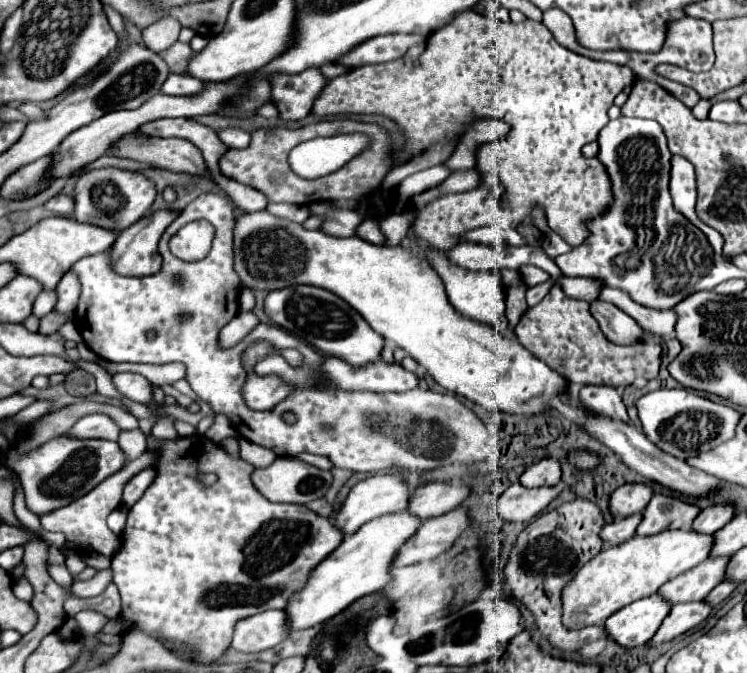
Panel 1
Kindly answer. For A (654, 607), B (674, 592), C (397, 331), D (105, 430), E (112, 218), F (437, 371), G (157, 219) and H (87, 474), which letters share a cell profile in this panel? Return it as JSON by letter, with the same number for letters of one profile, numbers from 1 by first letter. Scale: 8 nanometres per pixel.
{"A":1,"B":2,"C":3,"D":4,"E":5,"F":3,"G":6,"H":7}

